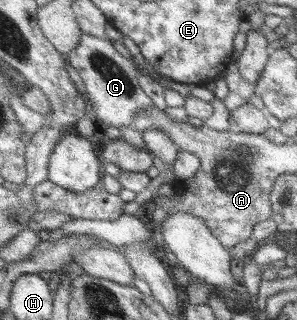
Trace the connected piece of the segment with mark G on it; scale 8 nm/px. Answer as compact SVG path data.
M85 33L80 46L68 57L84 80L92 117L99 127L130 127L138 114L156 107L154 99L142 88L140 66L134 59L122 56L112 41Z

